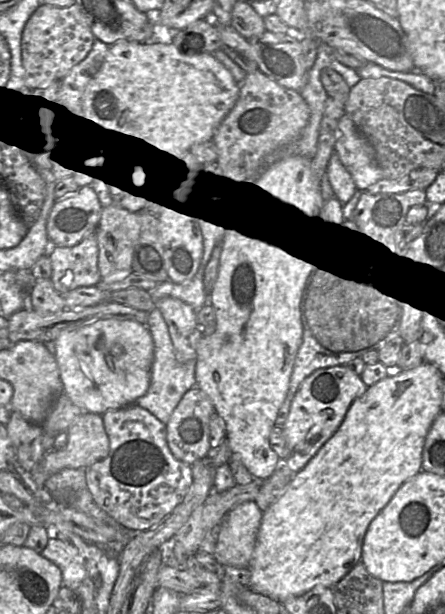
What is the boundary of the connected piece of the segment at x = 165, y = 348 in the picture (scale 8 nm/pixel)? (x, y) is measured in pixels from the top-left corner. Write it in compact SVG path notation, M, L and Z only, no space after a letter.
M154 308L149 313L146 326L153 339L154 359L151 367L149 388L142 397L136 400L135 404L148 410L158 420L166 424L184 394L196 386L196 360L191 360L188 363L180 363L177 361L167 324L157 308Z

